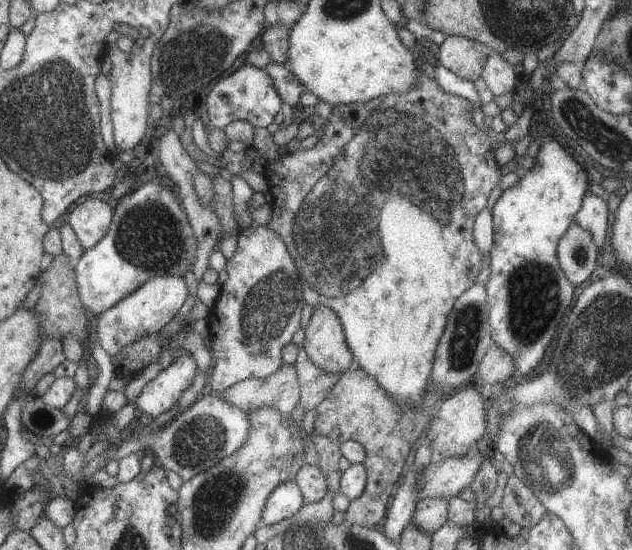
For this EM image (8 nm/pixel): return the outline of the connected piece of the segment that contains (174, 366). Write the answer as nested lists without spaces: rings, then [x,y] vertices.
[[[190,353],[176,355],[169,366],[145,384],[136,400],[136,411],[152,419],[169,411],[191,385],[197,370],[198,364]]]

